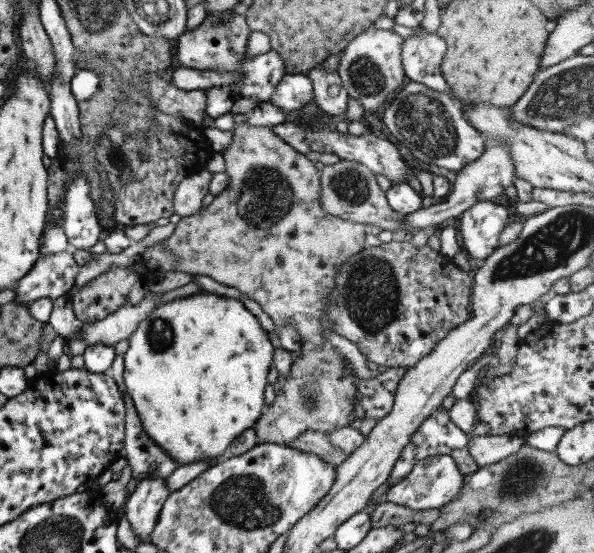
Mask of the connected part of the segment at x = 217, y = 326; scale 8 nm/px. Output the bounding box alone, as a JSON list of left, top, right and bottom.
[122,291,274,464]

